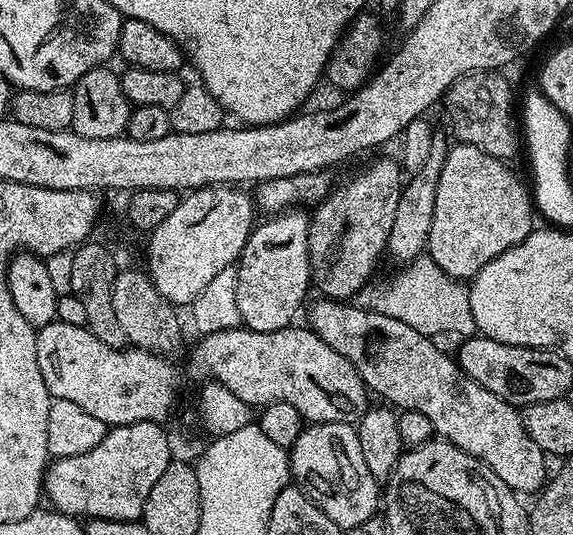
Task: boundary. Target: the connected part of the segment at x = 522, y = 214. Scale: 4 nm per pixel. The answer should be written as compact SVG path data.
M455 144L444 159L440 183L436 183L436 205L432 207L432 227L428 231L425 252L449 277L473 279L496 255L516 247L536 228L536 206L531 190L509 169L505 160L486 154L480 147Z

